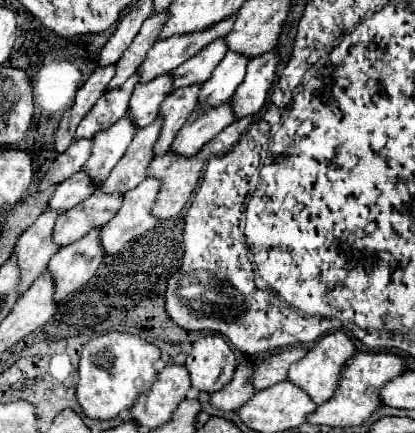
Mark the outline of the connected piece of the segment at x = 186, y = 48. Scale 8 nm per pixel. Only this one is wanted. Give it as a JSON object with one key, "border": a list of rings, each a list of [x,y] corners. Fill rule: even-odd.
{"border":[[[231,16],[231,20],[223,20],[223,24],[215,24],[215,28],[207,28],[207,32],[193,32],[191,36],[171,36],[171,40],[157,40],[155,46],[147,52],[145,62],[137,70],[141,74],[141,82],[149,82],[155,76],[173,72],[209,42],[227,36],[233,22],[235,16]]]}

